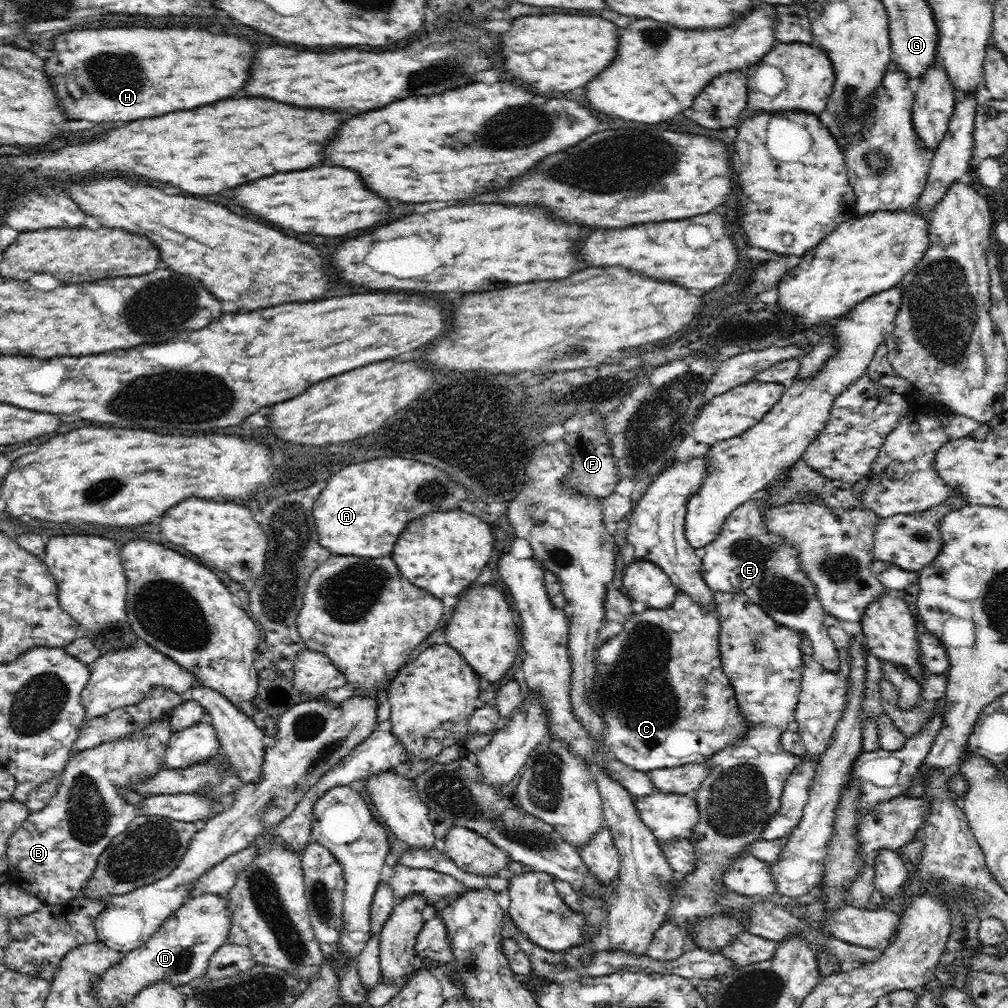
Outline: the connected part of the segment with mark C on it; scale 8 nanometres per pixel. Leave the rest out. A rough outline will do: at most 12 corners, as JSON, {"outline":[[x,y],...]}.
{"outline":[[678,591],[598,649],[618,761],[700,764],[746,734],[715,601]]}

